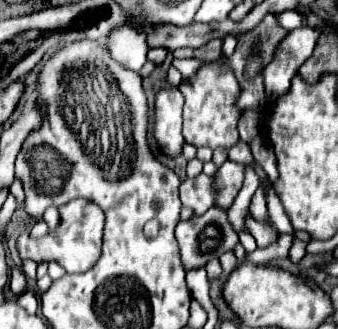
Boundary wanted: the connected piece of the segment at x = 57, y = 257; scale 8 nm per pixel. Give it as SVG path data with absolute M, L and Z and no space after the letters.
M75 199L59 208L60 225L54 231L49 231L44 237L32 237L28 231L22 231L16 239L16 249L22 261L32 259L36 263L50 263L56 261L60 267L66 269L66 273L86 273L88 269L92 269L92 265L98 261L100 257L100 249L102 249L102 237L105 224L104 212L92 201L85 199Z

